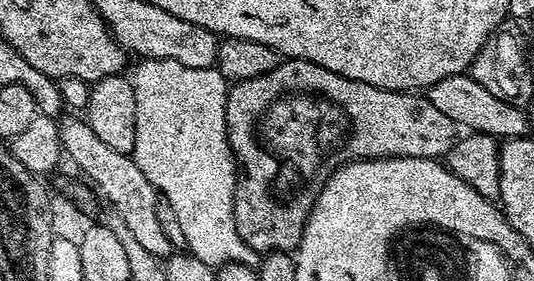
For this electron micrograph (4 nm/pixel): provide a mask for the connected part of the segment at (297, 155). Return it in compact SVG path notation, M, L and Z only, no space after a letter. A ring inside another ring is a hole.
M292 58L282 59L278 68L259 78L238 80L230 87L227 130L233 159L243 173L235 190L235 226L243 242L259 254L296 249L321 187L341 165L350 160L383 160L386 156L436 160L446 156L459 138L459 125L431 106L428 95L376 88L343 78L315 62Z

